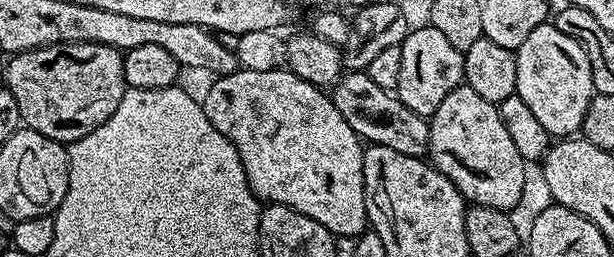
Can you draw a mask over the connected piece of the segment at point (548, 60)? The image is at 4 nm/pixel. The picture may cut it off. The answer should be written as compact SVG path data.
M551 22L540 24L531 30L523 46L515 49L517 54L516 96L527 102L531 114L553 138L569 138L581 132L581 123L587 114L587 106L593 101L591 62L583 54L583 46L575 38L567 38Z

